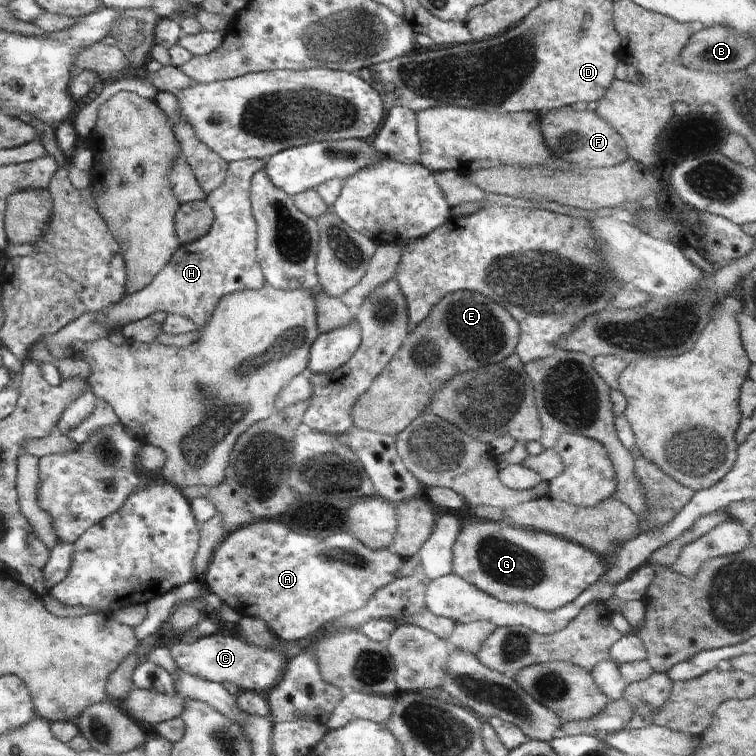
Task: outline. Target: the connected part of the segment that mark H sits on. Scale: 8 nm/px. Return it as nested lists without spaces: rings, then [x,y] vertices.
[[[240,159],[228,165],[224,182],[205,198],[215,214],[214,224],[199,239],[183,245],[149,285],[133,295],[125,294],[95,321],[110,328],[146,319],[153,312],[174,313],[190,319],[199,329],[210,320],[218,301],[239,290],[262,288],[266,284],[257,259],[257,224],[251,207],[251,178],[265,166],[263,159]]]

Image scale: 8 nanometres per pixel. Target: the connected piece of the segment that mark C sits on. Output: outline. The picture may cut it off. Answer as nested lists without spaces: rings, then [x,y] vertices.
[[[221,633],[199,638],[190,644],[176,644],[170,650],[174,662],[185,673],[213,683],[230,680],[241,691],[254,691],[264,696],[281,679],[288,660],[280,652],[280,644],[274,649],[263,649],[252,643],[243,642],[242,639],[222,636]]]

